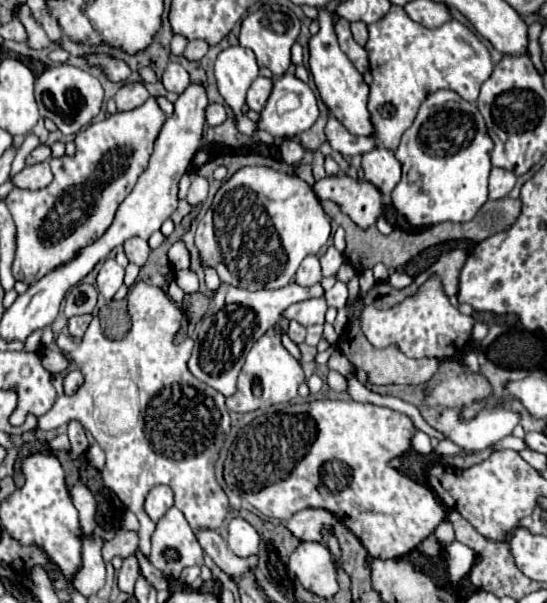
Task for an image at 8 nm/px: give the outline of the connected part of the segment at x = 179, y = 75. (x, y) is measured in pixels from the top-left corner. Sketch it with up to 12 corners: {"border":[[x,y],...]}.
{"border":[[169,62],[161,82],[181,94],[191,84],[179,62]]}

